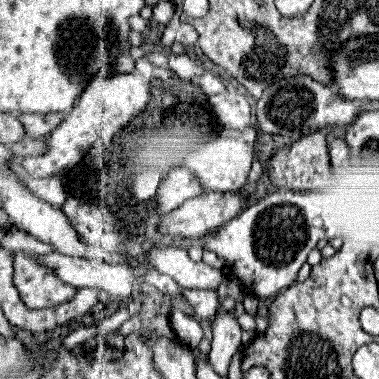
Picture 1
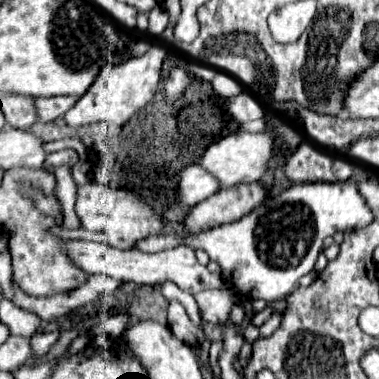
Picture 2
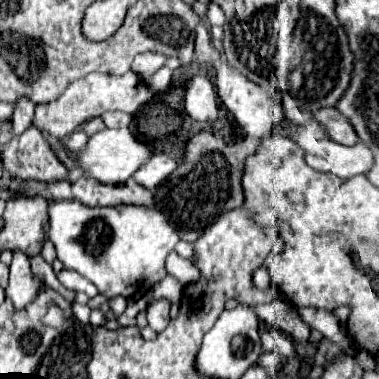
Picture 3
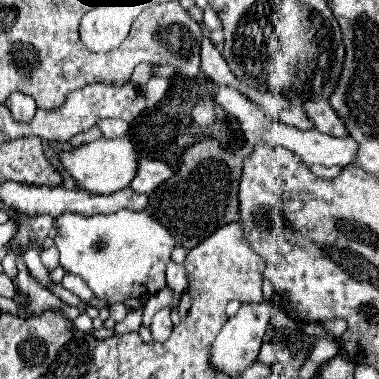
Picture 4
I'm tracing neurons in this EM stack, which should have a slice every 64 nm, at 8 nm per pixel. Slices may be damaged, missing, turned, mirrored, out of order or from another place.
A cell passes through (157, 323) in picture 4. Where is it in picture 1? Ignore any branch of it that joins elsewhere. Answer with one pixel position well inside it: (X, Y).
(206, 304)

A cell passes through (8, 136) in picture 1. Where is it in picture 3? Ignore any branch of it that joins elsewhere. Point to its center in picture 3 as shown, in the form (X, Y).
(336, 129)

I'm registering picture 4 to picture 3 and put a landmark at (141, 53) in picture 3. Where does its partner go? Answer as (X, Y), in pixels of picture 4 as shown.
(144, 61)

